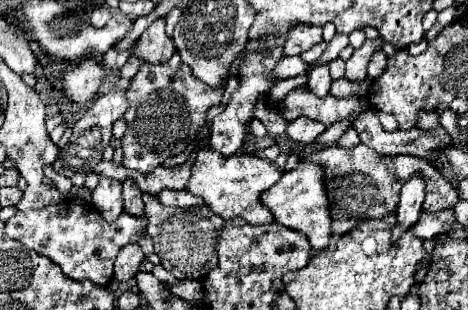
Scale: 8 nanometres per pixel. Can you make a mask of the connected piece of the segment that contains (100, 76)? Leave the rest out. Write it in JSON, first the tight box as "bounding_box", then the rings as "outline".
{"bounding_box":[64,58,106,104],"outline":[[[92,58],[78,64],[70,64],[64,72],[64,92],[68,100],[84,104],[98,94],[98,88],[106,76],[102,64],[96,64]]]}

